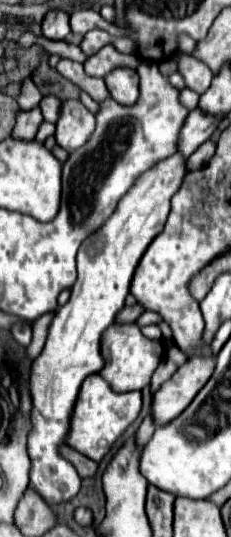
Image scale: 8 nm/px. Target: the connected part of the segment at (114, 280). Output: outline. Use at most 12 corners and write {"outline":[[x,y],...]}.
{"outline":[[186,162],[136,180],[82,242],[72,296],[32,362],[30,486],[50,508],[80,490],[60,454],[102,334],[162,232]]}

